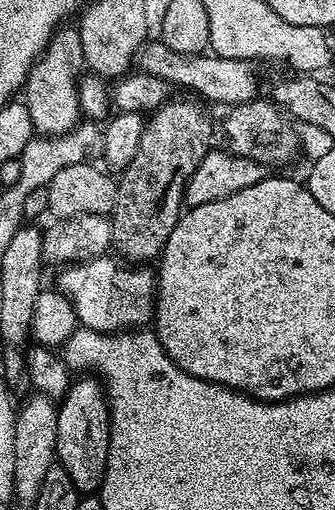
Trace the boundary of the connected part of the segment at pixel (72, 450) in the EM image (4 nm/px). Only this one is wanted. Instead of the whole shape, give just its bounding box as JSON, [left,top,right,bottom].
[56,377,110,493]

